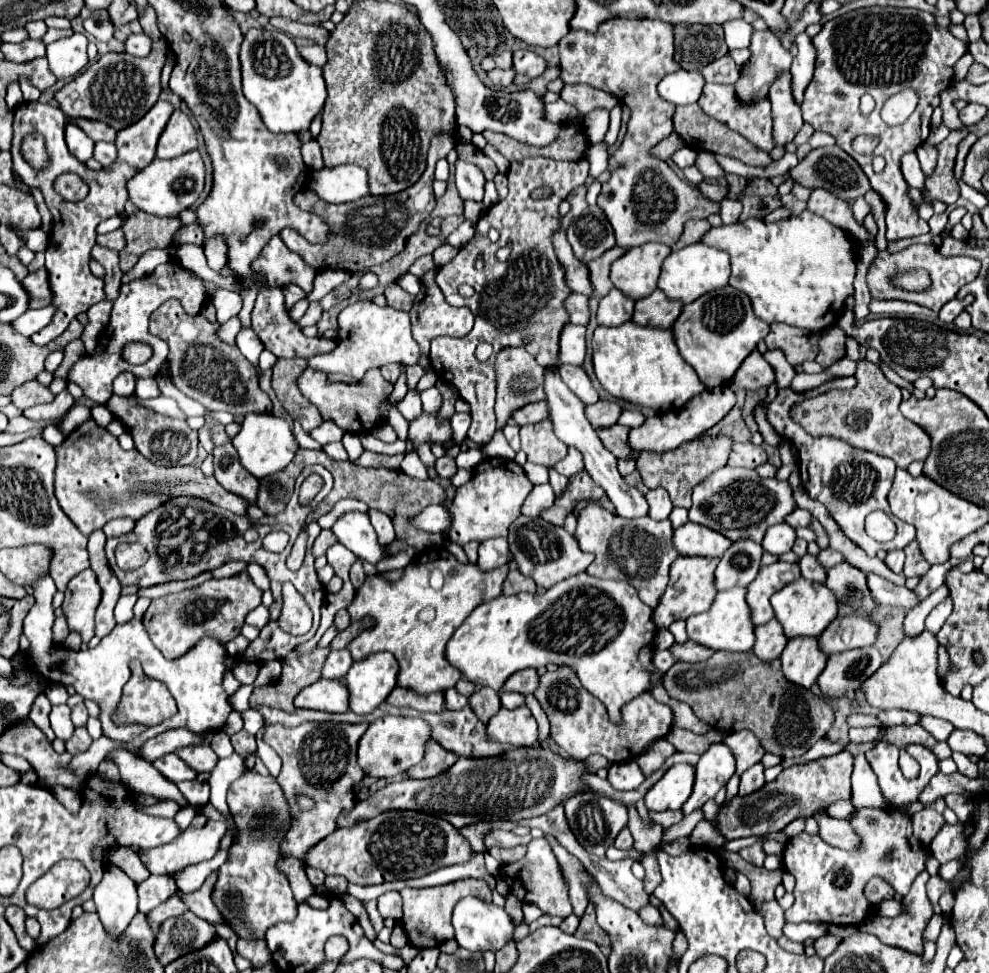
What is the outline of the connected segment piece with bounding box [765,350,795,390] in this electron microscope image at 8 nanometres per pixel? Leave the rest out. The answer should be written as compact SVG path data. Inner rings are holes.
M767 350L765 352L765 360L771 364L771 368L775 370L775 384L777 388L787 388L795 376L795 370L793 366L785 360L783 352L781 350Z

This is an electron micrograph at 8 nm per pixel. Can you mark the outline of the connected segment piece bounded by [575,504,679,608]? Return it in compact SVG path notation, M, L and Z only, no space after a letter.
M587 504L577 516L575 538L581 550L595 554L595 560L587 568L587 574L597 578L627 580L633 588L637 588L641 602L651 608L657 606L669 582L669 566L679 556L679 552L673 550L673 530L669 520L657 522L649 516L625 520L617 514L607 512L599 504Z

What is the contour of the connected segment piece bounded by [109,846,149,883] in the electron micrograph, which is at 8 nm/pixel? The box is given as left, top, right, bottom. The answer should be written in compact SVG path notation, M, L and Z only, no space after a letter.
M118 846L111 849L109 862L121 868L135 883L143 882L149 876L149 870L131 848Z

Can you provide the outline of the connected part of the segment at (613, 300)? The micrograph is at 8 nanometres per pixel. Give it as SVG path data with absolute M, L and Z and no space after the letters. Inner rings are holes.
M613 288L601 302L597 310L597 324L603 326L619 326L633 318L633 306L631 298L627 298L621 290Z

